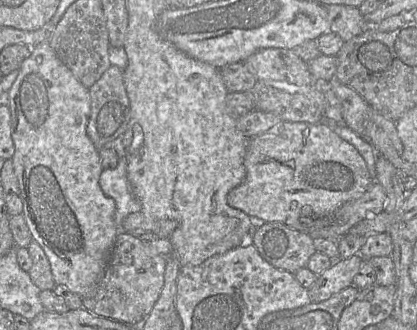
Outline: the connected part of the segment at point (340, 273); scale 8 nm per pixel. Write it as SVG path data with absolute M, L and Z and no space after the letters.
M360 254L334 260L333 265L318 275L316 281L308 288L311 302L325 301L344 288L352 286L353 278L363 260Z

